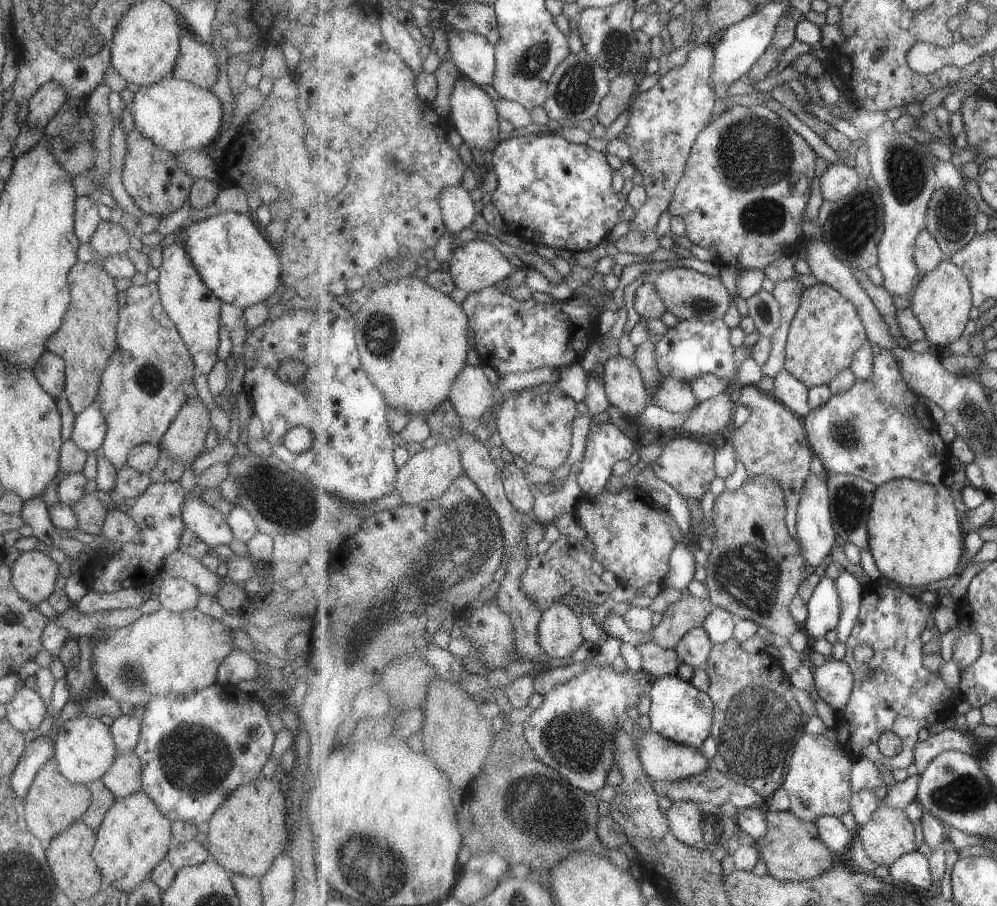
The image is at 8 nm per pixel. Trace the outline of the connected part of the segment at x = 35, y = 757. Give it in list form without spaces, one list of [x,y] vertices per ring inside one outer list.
[[[47,736],[37,742],[29,741],[25,744],[21,758],[17,761],[11,776],[6,780],[15,799],[24,800],[37,769],[49,757],[53,757],[53,753],[53,744]]]

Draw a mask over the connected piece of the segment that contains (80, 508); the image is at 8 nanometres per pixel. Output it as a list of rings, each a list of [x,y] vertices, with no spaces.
[[[82,494],[81,498],[69,507],[76,516],[76,528],[92,536],[101,536],[100,526],[107,512],[101,502],[93,495]]]

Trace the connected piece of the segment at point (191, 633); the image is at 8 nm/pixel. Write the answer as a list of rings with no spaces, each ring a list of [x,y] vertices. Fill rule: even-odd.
[[[161,607],[151,614],[142,614],[127,626],[114,629],[105,639],[93,641],[91,638],[92,669],[98,686],[117,703],[123,701],[132,707],[145,706],[153,696],[189,695],[216,682],[219,663],[235,649],[231,631],[222,620],[211,618],[195,607],[180,613]]]

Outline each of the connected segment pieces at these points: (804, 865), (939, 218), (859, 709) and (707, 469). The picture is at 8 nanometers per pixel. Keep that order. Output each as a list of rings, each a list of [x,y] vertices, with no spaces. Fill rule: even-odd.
[[[767,811],[768,833],[758,840],[757,845],[767,866],[768,874],[782,881],[803,881],[821,876],[837,863],[837,855],[822,841],[815,822],[801,820],[793,811]]]
[[[939,187],[933,193],[932,202],[928,208],[926,229],[937,239],[939,246],[943,249],[945,260],[960,250],[963,250],[977,234],[977,222],[975,216],[981,212],[979,202],[975,196],[971,196],[964,187],[953,190],[953,188]]]
[[[878,578],[865,585],[861,612],[849,640],[845,643],[846,654],[843,659],[854,670],[856,681],[849,704],[842,711],[837,712],[838,723],[835,726],[837,742],[849,756],[856,758],[853,762],[862,758],[870,758],[876,762],[878,768],[885,766],[891,771],[911,766],[914,764],[914,750],[919,742],[919,732],[937,720],[937,712],[941,714],[943,710],[953,708],[953,704],[956,705],[963,698],[961,682],[958,683],[957,688],[949,688],[940,675],[923,666],[922,634],[929,626],[934,607],[934,605],[920,602],[916,596],[907,594],[899,583],[889,580],[884,582]],[[862,644],[871,645],[874,650],[873,658],[866,663],[856,659],[856,648]],[[883,732],[892,732],[902,741],[902,751],[897,756],[887,757],[879,750],[879,738]]]
[[[675,438],[663,444],[660,456],[648,466],[661,481],[669,484],[683,498],[700,500],[715,480],[715,452],[709,442],[695,438]]]

